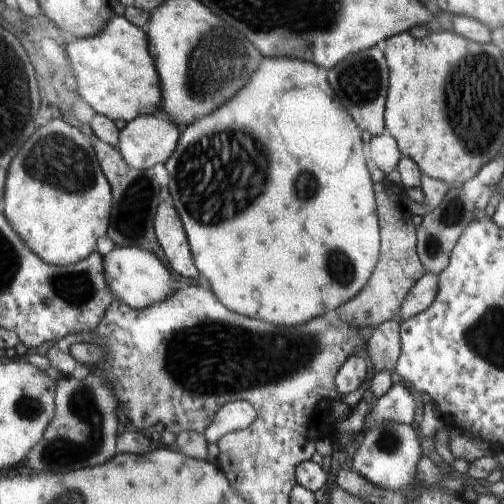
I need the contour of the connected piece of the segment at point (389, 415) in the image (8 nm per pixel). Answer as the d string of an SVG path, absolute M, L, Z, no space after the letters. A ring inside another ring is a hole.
M404 383L392 384L384 396L377 397L373 409L366 416L365 427L390 421L411 425L417 412L413 395L413 391Z

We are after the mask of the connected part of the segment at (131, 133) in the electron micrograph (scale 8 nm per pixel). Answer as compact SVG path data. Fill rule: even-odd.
M140 115L119 132L118 150L133 169L165 164L178 144L182 128L160 116Z

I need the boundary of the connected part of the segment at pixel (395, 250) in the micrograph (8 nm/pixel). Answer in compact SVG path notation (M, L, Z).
M382 182L373 184L375 201L379 220L379 233L381 238L380 254L376 268L368 279L366 286L349 301L336 308L339 320L352 327L376 327L380 323L394 318L397 310L402 306L408 291L414 286L422 275L424 267L417 255L417 228L398 228L396 214L392 212L392 202L388 202L386 186Z

